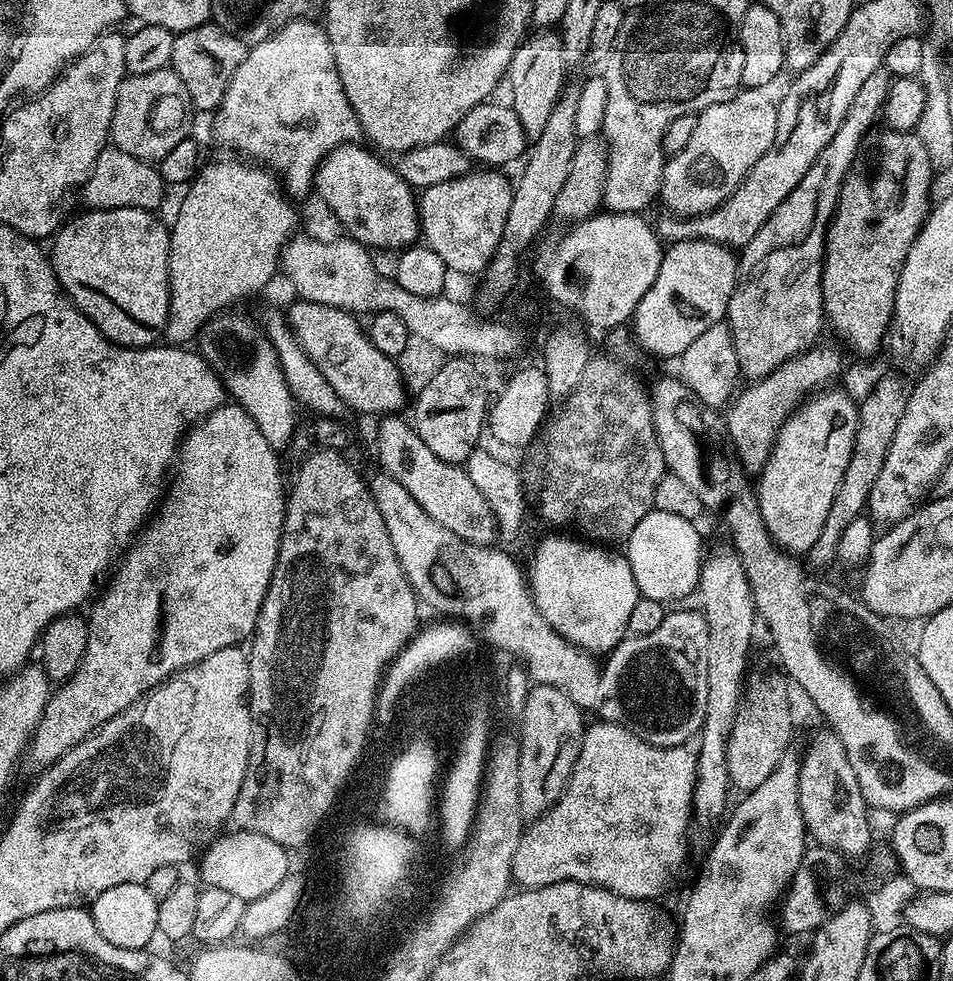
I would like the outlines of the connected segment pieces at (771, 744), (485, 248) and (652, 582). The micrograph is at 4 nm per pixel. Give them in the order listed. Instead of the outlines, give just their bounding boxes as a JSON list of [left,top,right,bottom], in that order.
[[726,676,792,794],[419,170,514,276],[626,510,705,602]]

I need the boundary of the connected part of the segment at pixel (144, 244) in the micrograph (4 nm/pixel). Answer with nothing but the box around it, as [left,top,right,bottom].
[50,208,170,348]

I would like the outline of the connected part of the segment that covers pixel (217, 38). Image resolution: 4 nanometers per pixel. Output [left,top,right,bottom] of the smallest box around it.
[170,22,249,113]

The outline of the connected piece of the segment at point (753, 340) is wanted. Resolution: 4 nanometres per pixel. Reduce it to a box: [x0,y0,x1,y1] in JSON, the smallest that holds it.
[726,70,890,382]

